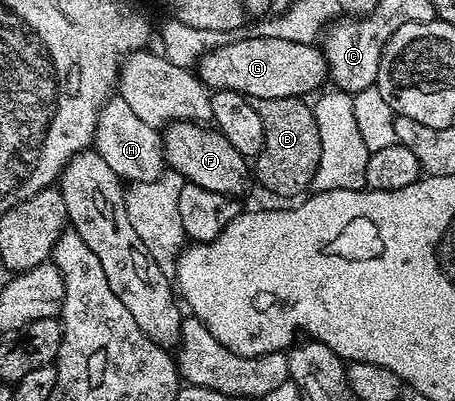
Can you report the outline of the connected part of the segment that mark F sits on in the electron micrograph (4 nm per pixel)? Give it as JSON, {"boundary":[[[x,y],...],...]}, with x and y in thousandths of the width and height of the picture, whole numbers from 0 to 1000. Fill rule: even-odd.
{"boundary":[[[380,299],[365,312],[354,329],[358,357],[358,394],[369,421],[376,419],[387,441],[400,444],[413,461],[431,469],[448,469],[453,479],[473,479],[481,489],[514,494],[525,489],[543,469],[543,439],[547,449],[547,409],[538,392],[519,369],[503,364],[503,354],[477,324],[448,314],[437,304],[418,299]]]}

